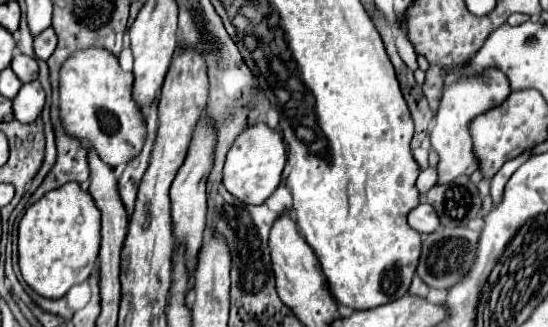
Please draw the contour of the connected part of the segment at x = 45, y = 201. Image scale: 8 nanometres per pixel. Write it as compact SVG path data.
M80 184L66 186L44 194L32 204L18 226L18 262L22 278L44 298L62 298L74 284L84 282L100 252L100 210Z

